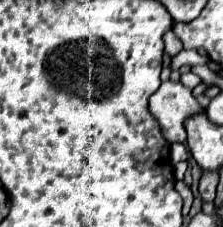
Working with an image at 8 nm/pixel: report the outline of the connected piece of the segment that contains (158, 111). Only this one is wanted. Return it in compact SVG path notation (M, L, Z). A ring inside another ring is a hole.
M171 80L163 82L149 98L149 110L159 122L161 134L167 138L167 142L185 142L187 118L205 112L193 98L191 90L187 90L181 82L173 84Z

